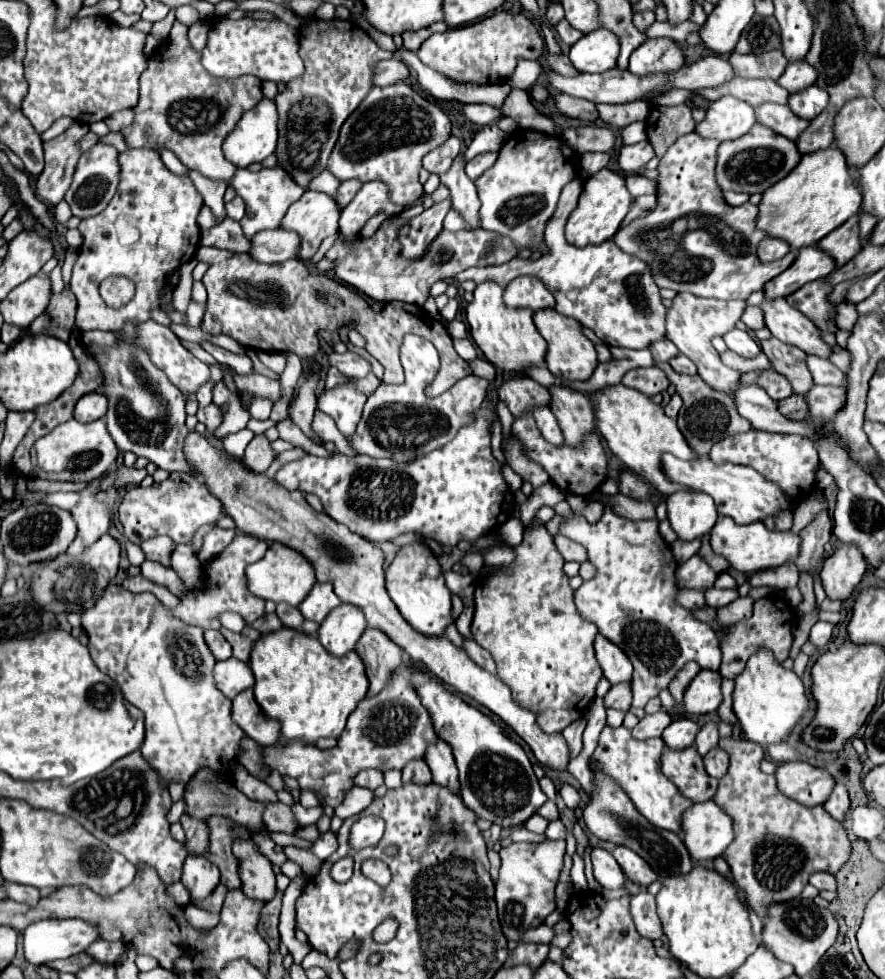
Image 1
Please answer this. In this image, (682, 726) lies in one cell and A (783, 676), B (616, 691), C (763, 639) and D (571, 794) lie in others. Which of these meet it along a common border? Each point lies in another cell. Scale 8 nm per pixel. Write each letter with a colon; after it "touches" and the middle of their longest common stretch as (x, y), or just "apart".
A: apart
B: apart
C: apart
D: apart

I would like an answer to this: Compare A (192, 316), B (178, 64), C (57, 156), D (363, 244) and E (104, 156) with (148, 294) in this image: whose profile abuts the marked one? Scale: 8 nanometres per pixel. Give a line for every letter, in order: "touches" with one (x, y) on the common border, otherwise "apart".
A: apart
B: touches (145, 147)
C: apart
D: apart
E: touches (114, 193)

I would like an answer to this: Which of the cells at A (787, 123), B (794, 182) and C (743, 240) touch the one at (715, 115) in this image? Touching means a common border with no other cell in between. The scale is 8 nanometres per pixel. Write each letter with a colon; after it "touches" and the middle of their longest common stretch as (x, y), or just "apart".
A: touches (755, 114)
B: apart
C: touches (707, 138)

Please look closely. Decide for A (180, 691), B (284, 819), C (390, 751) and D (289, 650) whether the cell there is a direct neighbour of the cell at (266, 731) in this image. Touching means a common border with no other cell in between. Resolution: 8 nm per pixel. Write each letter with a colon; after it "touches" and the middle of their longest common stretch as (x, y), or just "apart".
A: touches (234, 721)
B: apart
C: touches (271, 744)
D: touches (265, 713)

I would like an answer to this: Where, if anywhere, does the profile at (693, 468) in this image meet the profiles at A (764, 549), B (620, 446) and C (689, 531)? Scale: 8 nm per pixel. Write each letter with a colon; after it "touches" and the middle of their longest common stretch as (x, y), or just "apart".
A: touches (737, 522)
B: touches (665, 472)
C: touches (710, 498)

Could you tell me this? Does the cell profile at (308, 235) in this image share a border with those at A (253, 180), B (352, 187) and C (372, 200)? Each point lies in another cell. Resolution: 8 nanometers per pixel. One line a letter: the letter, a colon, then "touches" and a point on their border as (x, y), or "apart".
A: touches (288, 207)
B: touches (337, 203)
C: touches (338, 220)

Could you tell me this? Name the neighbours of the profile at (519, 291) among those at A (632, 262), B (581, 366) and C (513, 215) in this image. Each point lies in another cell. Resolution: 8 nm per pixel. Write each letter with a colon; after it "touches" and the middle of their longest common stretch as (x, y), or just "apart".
A: touches (541, 281)
B: touches (543, 309)
C: apart

